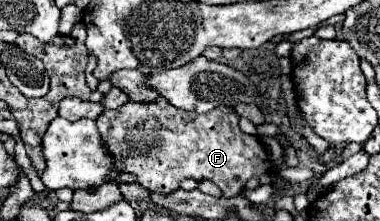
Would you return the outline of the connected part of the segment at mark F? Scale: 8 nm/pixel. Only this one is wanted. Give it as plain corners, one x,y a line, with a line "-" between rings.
161,97
153,103
129,101
127,105
115,109
115,111
105,109
97,119
97,127
103,137
103,143
107,145
107,151
115,157
115,169
121,173
123,171
135,173
143,187
147,187
151,191
161,191
163,195
167,195
169,191
177,191
181,181
191,177
195,181
209,179
221,187
225,197
235,197
251,177
267,175
271,171
271,165
275,171
275,161
271,161
269,151
261,143
261,139
257,139
255,135
243,133
239,129
237,113
225,105
221,105
205,115
199,115
195,111
181,111
181,109
173,107
167,99
161,99

